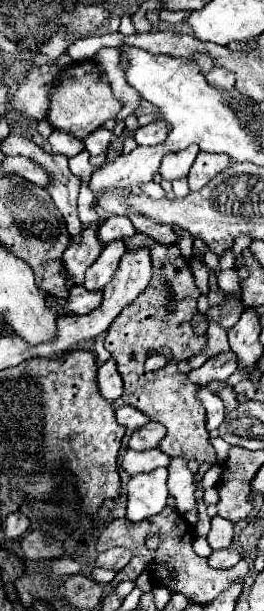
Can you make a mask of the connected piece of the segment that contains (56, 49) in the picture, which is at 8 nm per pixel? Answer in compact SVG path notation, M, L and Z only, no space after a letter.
M62 29L62 31L58 31L54 37L50 37L50 39L40 47L40 51L46 53L46 55L50 55L52 59L56 59L58 55L66 53L66 47L68 47L68 41L66 41L66 33L64 33L64 29Z

